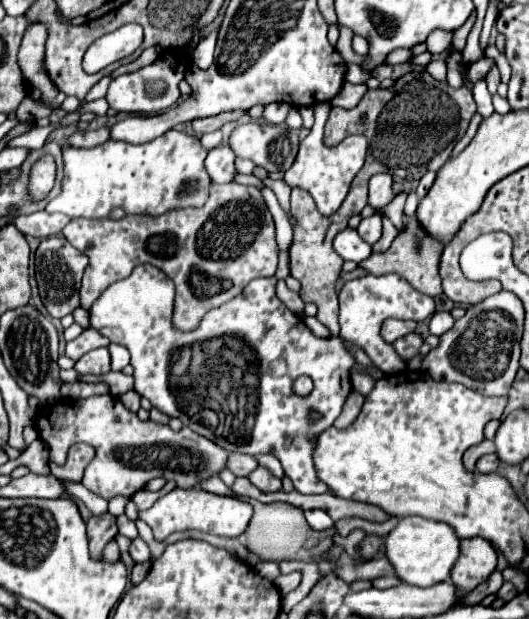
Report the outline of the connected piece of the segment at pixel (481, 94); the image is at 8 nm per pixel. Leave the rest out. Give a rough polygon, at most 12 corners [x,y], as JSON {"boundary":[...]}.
{"boundary":[[484,78],[474,84],[474,100],[484,118],[494,112]]}

